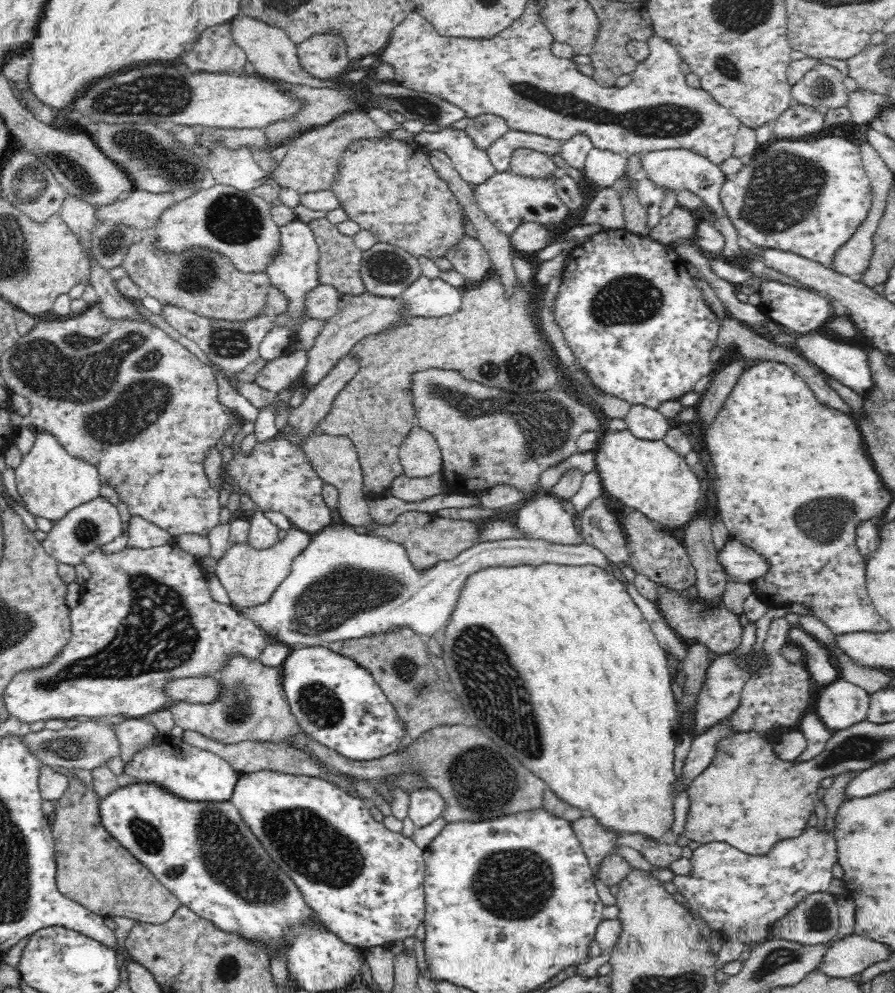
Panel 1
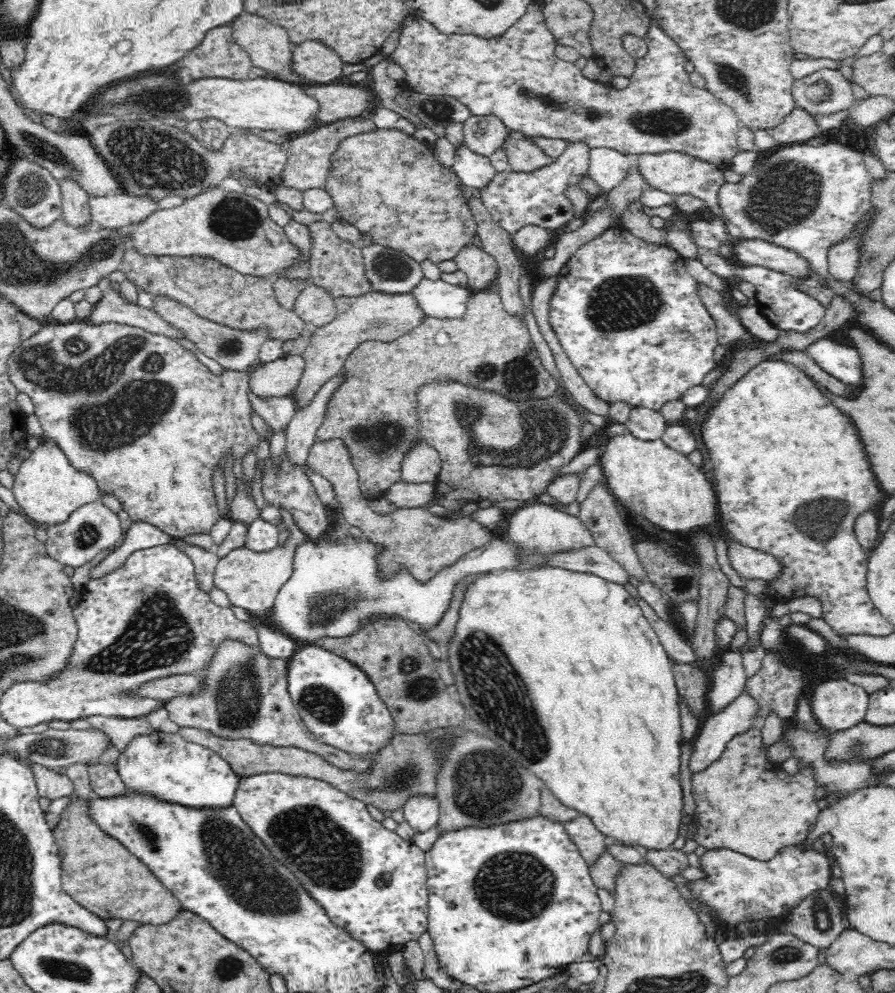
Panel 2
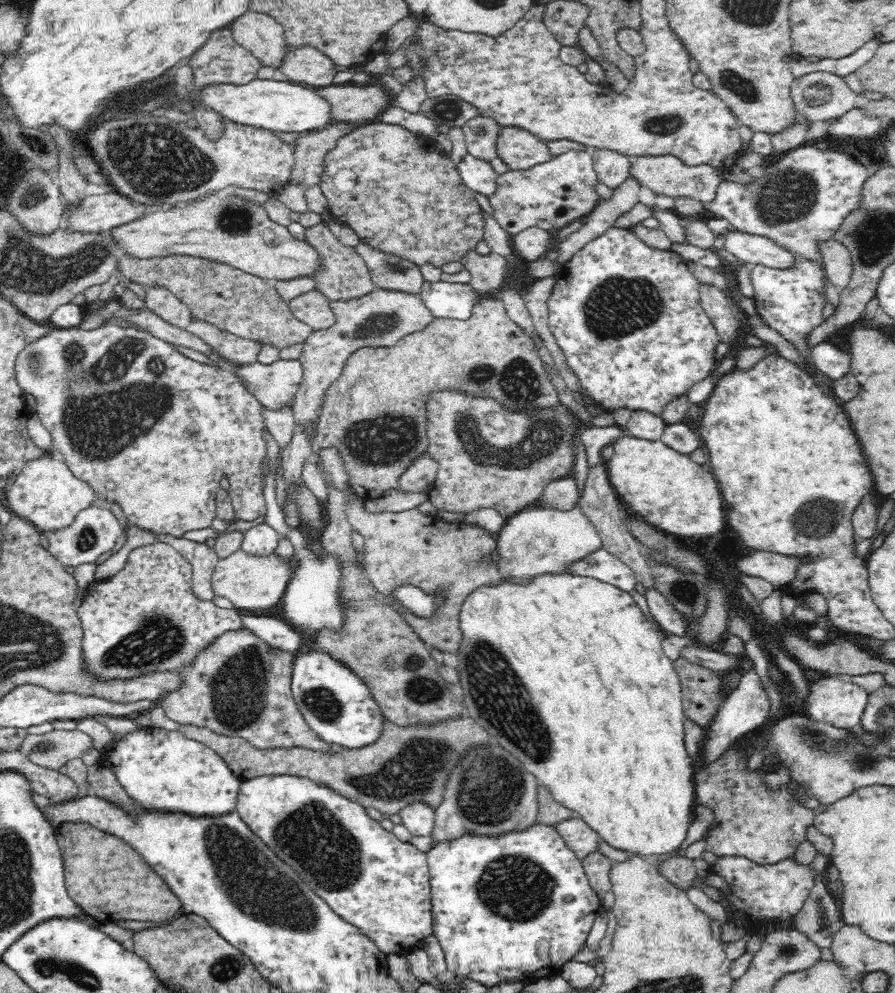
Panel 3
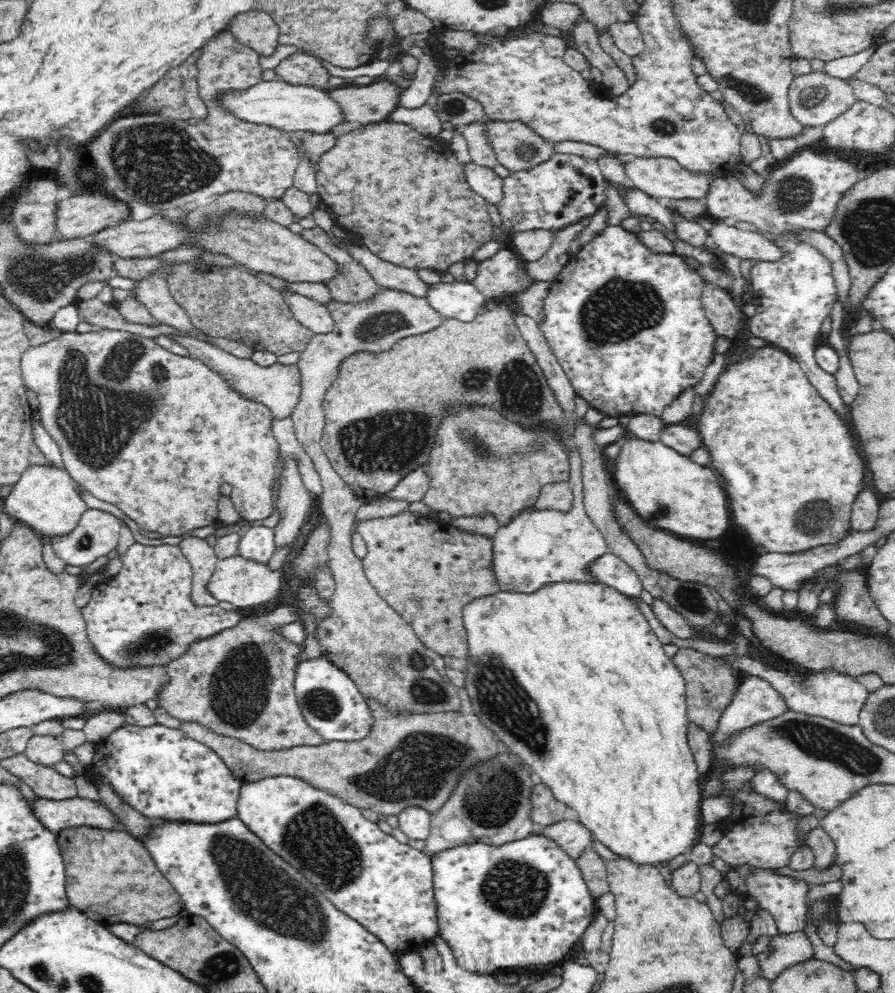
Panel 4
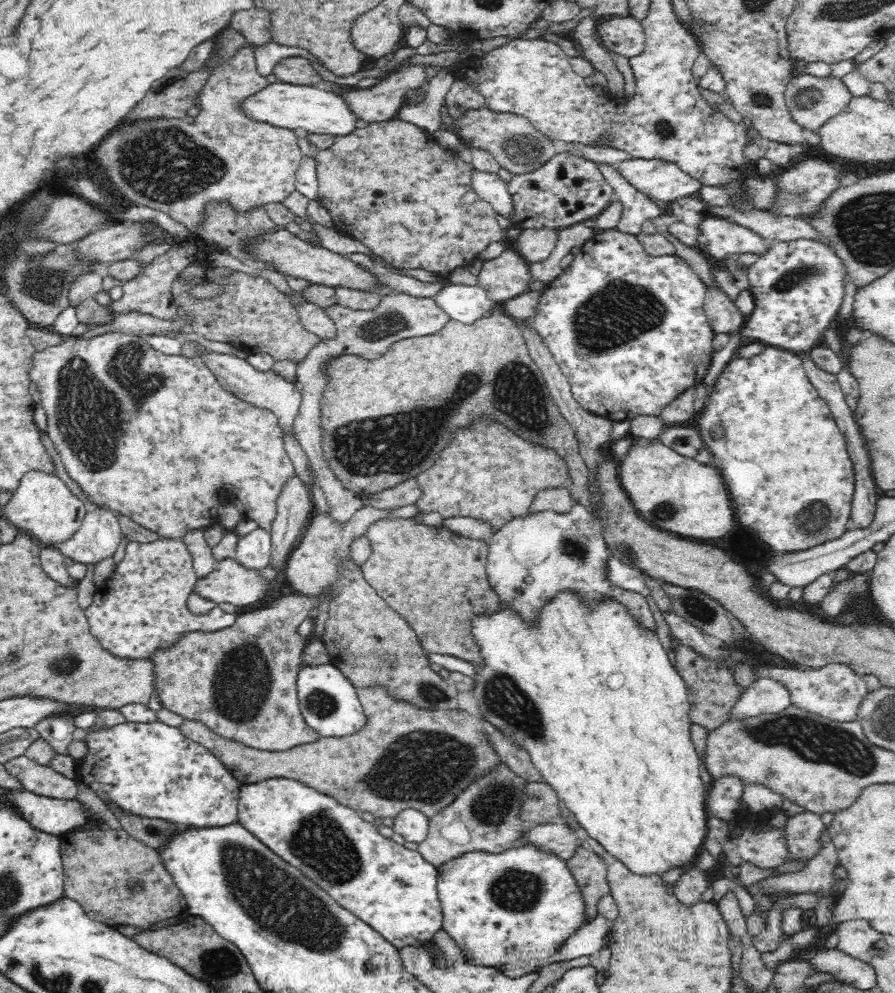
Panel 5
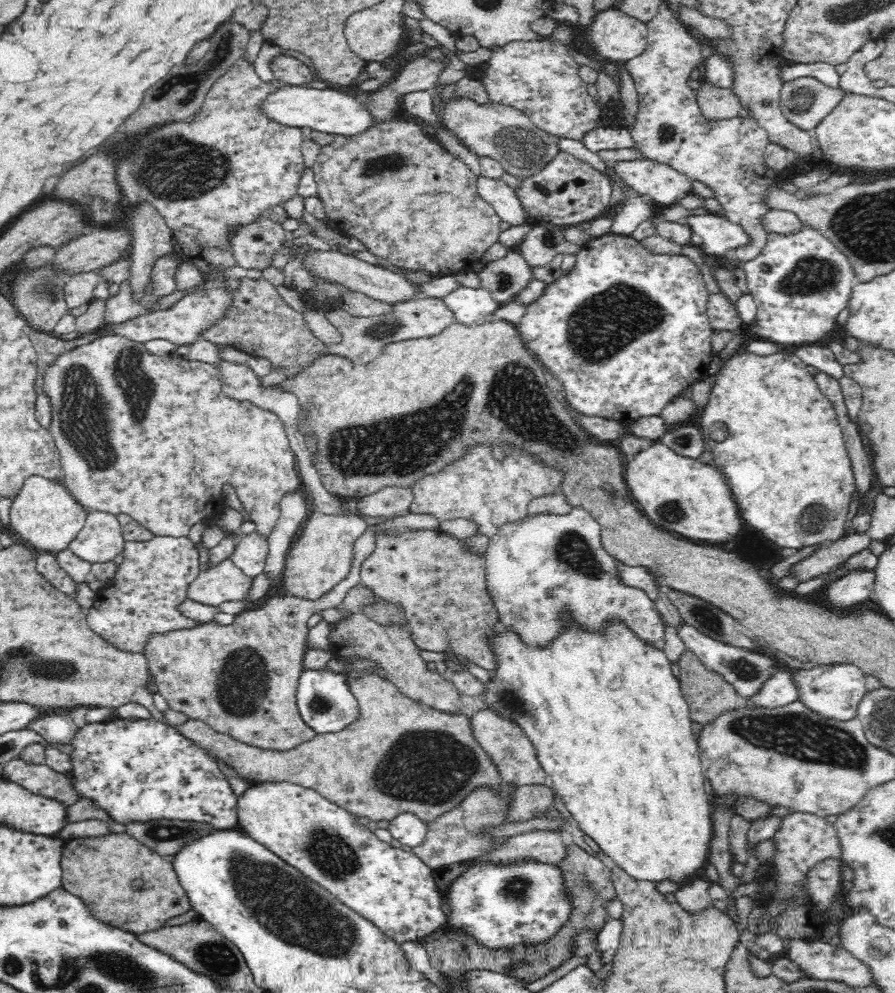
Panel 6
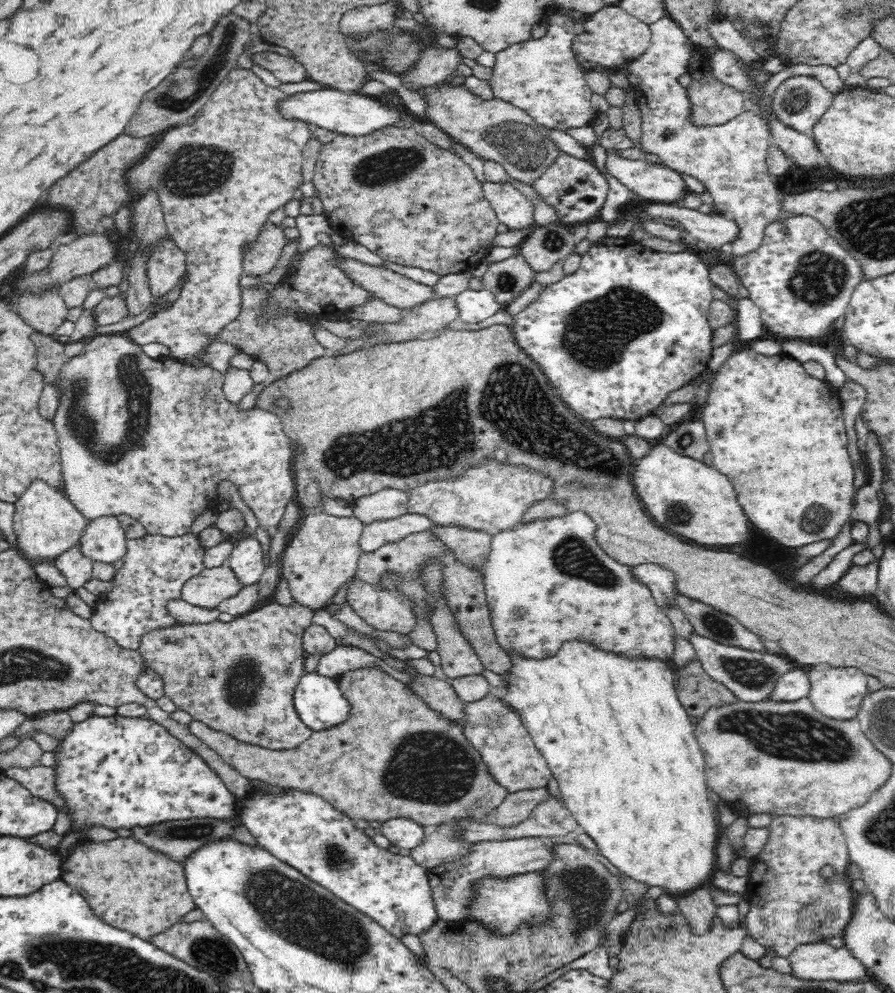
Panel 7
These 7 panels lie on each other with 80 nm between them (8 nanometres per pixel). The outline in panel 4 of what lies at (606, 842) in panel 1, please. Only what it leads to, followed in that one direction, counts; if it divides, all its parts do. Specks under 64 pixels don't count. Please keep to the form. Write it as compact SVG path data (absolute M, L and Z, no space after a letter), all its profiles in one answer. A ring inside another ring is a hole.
M563 820L550 826L540 827L540 832L552 837L570 857L580 858L587 850L591 850L595 838L589 828L582 822L574 820Z

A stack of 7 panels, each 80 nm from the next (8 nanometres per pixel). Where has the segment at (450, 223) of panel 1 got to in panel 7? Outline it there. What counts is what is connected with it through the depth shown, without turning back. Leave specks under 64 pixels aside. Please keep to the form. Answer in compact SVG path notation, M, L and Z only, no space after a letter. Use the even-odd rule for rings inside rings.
M384 126L380 130L374 130L374 132L360 137L338 133L333 142L323 144L318 162L316 162L315 168L311 170L309 179L316 190L318 190L318 196L322 201L325 216L328 218L334 231L337 231L338 234L344 236L347 240L356 241L358 244L365 246L384 260L390 260L390 262L395 262L402 266L429 270L441 277L448 274L468 272L471 266L484 261L491 247L496 244L495 238L498 234L498 224L501 222L491 204L482 195L482 183L476 179L470 166L462 161L456 153L444 150L444 148L428 142L420 132L419 126L416 126L416 128Z

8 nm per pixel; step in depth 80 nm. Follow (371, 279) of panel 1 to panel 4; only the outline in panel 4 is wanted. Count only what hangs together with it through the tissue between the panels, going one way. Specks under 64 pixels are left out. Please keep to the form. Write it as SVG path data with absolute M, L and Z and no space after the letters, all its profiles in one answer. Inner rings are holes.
M347 244L346 250L364 264L382 289L399 290L417 297L425 296L428 285L420 279L417 269L383 260L361 244Z

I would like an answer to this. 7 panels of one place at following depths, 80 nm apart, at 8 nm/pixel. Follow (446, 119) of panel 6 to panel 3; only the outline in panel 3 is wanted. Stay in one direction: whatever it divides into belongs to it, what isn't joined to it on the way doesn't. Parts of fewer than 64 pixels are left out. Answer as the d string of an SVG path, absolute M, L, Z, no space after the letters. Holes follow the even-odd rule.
M514 127L503 128L497 157L506 161L512 171L530 170L533 166L550 162L553 158L541 138Z

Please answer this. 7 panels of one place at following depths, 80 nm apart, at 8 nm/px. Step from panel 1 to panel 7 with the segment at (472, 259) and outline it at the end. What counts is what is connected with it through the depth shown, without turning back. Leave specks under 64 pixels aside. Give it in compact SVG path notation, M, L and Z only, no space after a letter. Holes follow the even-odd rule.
M518 254L490 263L481 281L484 289L492 292L501 305L507 306L534 280L535 270Z

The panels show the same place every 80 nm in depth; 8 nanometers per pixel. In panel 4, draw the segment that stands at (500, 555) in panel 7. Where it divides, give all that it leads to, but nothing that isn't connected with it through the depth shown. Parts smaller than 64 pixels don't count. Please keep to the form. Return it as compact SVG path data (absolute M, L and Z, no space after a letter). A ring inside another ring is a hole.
M575 393L574 412L567 417L566 421L566 451L570 460L569 486L572 489L572 508L568 512L558 510L536 510L530 508L512 517L504 526L500 526L496 534L492 536L494 549L494 573L500 581L500 589L510 591L530 591L538 588L542 583L550 581L563 581L564 579L586 579L586 581L596 581L593 576L585 572L587 564L598 555L608 552L607 544L602 533L596 528L591 518L585 512L583 503L583 482L581 477L581 456L576 446L574 438L574 427L584 419L587 409L590 407L588 402L578 397Z

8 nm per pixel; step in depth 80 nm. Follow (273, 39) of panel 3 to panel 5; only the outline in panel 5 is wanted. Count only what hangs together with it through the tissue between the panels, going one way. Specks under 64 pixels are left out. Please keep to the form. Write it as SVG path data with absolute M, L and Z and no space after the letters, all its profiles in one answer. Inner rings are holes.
M256 5L248 10L234 12L228 27L242 36L246 44L260 47L273 42L270 26L270 12Z

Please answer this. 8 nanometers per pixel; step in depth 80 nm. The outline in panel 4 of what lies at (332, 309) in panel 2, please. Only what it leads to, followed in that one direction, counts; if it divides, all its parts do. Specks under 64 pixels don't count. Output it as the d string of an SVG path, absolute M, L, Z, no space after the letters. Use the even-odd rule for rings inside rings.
M291 292L284 293L284 296L293 317L313 333L327 333L334 330L335 320L326 303Z

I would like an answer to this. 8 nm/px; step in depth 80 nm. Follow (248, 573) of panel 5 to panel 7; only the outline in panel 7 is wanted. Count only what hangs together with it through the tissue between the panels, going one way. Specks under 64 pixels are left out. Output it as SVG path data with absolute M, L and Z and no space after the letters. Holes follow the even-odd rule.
M224 563L214 568L204 568L198 576L190 578L182 588L182 602L214 609L223 600L238 596L244 587L236 571Z

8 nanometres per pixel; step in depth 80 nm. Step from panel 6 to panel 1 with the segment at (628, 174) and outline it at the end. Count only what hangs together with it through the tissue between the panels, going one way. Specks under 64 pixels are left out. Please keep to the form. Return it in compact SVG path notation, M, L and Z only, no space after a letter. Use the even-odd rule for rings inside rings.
M681 147L670 148L668 150L656 150L654 152L641 154L642 173L652 180L661 189L670 188L676 192L689 191L696 194L700 199L712 208L717 218L715 227L722 233L726 244L721 252L722 258L738 257L743 251L737 244L737 230L732 224L721 201L721 189L725 184L725 175L710 159Z

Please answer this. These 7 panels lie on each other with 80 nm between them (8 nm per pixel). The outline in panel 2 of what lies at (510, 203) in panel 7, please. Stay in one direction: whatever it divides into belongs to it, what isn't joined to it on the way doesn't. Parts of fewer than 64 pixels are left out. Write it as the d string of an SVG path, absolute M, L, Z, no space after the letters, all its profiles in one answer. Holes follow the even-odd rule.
M465 140L454 146L452 171L464 185L479 190L486 188L497 173L489 158L471 150Z

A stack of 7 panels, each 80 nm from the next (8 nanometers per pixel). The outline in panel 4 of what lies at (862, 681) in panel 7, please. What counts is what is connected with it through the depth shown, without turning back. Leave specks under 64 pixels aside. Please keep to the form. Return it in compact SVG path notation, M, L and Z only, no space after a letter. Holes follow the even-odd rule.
M720 656L722 663L734 672L744 675L754 675L768 681L773 689L783 698L783 702L789 710L818 716L842 724L843 726L857 726L859 716L869 692L867 688L858 682L854 676L834 673L834 671L816 672L815 674L800 674L800 678L781 670L773 669L762 662L753 660L748 656Z

